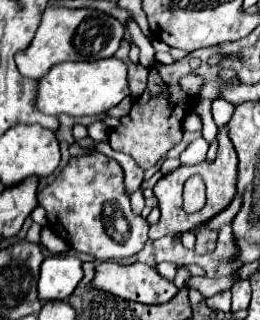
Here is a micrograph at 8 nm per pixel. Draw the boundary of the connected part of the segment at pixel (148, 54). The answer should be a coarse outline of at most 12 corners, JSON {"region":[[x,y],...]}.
{"region":[[134,19],[127,30],[140,49],[139,62],[146,68],[153,65],[155,50]]}

